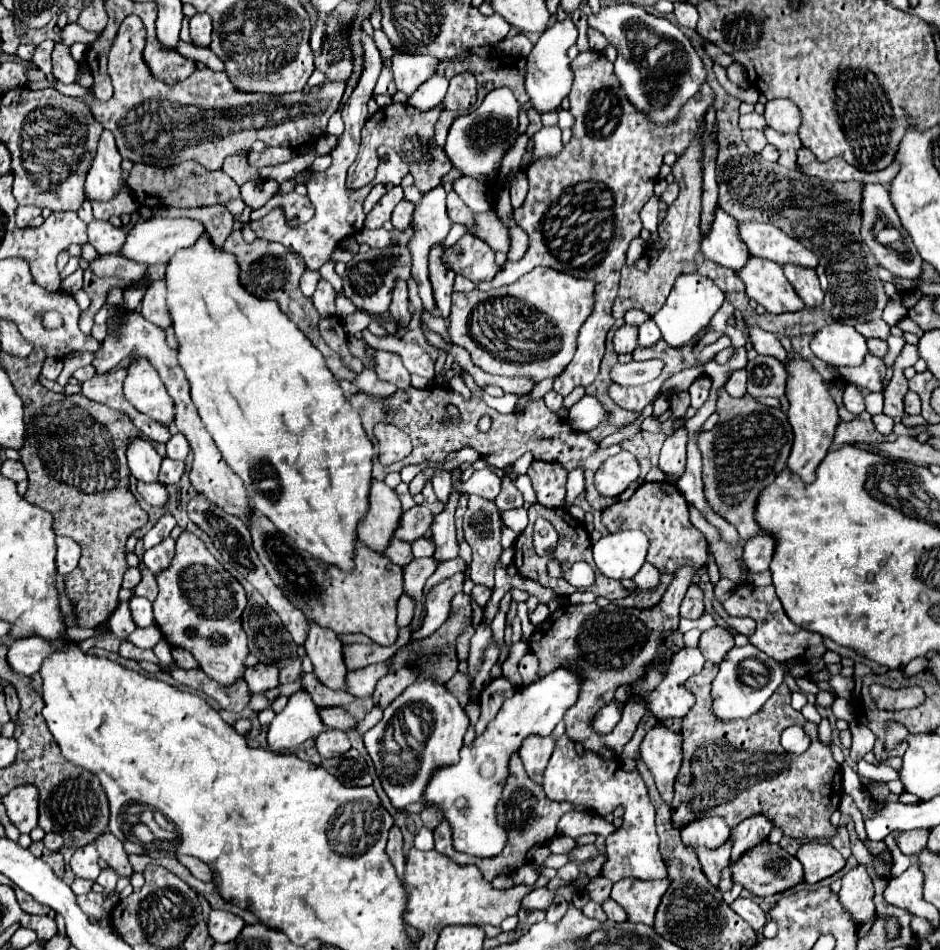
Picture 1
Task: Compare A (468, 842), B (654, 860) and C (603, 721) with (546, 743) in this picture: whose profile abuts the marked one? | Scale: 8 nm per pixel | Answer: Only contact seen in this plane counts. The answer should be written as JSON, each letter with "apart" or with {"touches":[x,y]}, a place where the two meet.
{"A":{"touches":[532,734]},"B":{"touches":[548,761]},"C":"apart"}

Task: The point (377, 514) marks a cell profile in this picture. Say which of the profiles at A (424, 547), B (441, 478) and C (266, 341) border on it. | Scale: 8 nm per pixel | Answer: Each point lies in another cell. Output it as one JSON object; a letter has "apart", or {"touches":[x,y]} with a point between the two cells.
{"A":"apart","B":"apart","C":{"touches":[367,508]}}

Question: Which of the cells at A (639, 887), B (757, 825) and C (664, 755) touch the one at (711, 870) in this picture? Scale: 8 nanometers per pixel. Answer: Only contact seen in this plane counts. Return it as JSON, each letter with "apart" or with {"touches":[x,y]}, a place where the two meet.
{"A":"apart","B":{"touches":[730,846]},"C":"apart"}

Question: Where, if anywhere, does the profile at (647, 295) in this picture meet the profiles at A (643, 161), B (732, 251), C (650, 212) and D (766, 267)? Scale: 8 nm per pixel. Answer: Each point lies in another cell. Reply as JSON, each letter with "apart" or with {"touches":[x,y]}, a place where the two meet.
{"A":{"touches":[614,299]},"B":{"touches":[711,259]},"C":{"touches":[657,237]},"D":{"touches":[741,279]}}

